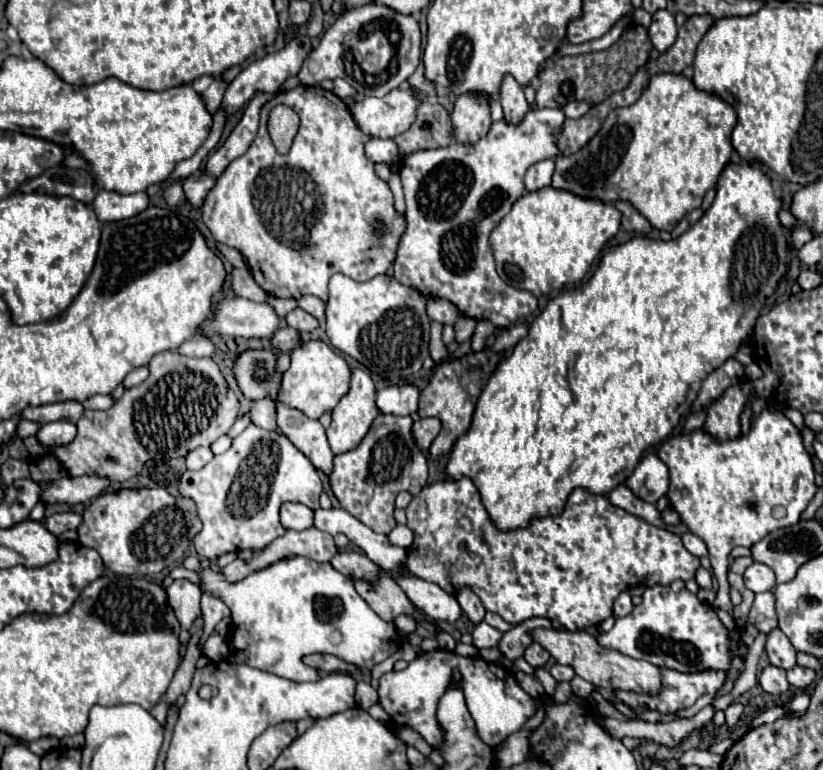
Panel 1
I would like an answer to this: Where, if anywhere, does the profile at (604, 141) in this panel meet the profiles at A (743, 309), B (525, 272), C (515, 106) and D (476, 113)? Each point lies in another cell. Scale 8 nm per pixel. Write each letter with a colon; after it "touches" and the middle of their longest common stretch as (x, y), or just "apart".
A: touches (720, 173)
B: touches (581, 195)
C: apart
D: apart

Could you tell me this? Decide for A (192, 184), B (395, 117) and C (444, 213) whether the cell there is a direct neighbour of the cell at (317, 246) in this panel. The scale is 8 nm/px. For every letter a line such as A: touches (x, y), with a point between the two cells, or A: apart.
A: touches (206, 193)
B: touches (358, 125)
C: touches (398, 241)

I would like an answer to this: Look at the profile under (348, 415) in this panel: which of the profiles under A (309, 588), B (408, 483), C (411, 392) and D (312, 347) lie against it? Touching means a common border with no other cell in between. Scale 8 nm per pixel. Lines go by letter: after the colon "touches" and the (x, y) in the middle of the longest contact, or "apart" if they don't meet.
A: apart
B: touches (362, 438)
C: touches (376, 402)
D: touches (344, 394)

